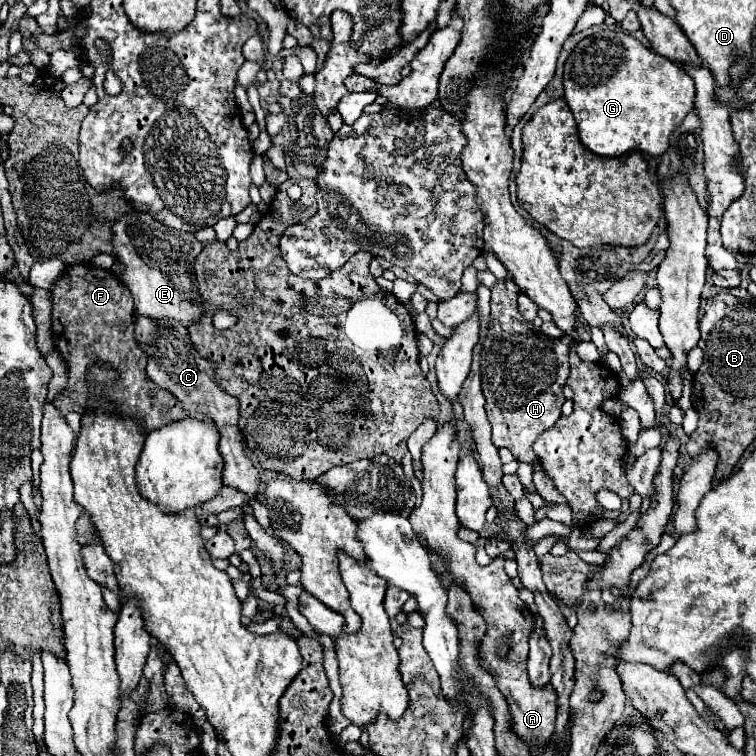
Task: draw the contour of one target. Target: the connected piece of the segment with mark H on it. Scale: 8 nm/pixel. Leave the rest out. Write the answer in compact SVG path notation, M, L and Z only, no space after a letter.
M512 279L498 281L492 287L492 321L482 357L482 391L486 397L486 413L492 425L492 443L506 447L514 457L530 467L540 459L532 445L536 437L560 419L564 405L562 389L568 379L568 345L562 339L544 335L532 323L522 321L518 311L518 287Z

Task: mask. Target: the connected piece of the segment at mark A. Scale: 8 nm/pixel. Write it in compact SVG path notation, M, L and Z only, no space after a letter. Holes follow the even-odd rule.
M444 425L436 435L424 445L422 453L422 467L424 467L424 499L420 507L414 507L408 515L412 527L416 533L420 533L426 539L426 547L430 553L438 555L444 563L452 579L462 579L462 589L472 597L472 603L478 607L478 613L486 621L486 633L480 643L480 663L484 669L496 679L498 689L504 693L506 703L510 707L512 715L512 731L530 747L546 747L554 727L556 727L556 691L552 685L544 687L532 687L526 671L528 661L528 639L532 635L534 627L534 615L526 607L526 603L518 597L518 589L512 585L510 577L504 571L504 557L496 557L490 565L482 567L476 563L474 553L476 547L468 541L462 541L458 537L458 517L454 511L456 505L456 465L460 459L460 443L456 439L456 429L452 425ZM430 527L436 527L430 533ZM508 641L508 653L500 653L500 643Z

